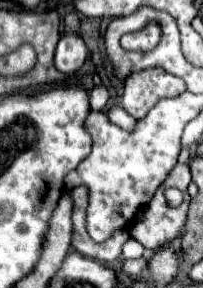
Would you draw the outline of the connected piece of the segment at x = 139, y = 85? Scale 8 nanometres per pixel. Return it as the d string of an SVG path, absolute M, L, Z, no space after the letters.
M160 67L144 69L134 73L124 85L122 107L134 119L140 119L156 105L156 101L164 97L178 97L184 91L184 81L180 81L180 77L174 77Z

